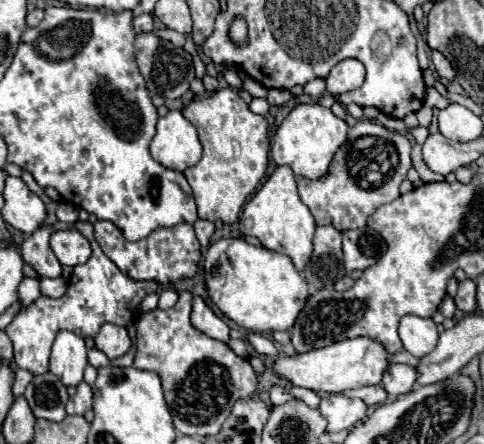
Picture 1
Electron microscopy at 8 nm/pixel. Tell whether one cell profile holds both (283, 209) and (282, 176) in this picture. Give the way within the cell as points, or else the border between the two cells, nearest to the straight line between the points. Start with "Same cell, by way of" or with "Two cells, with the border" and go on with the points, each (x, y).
Same cell, by way of (278, 187)

